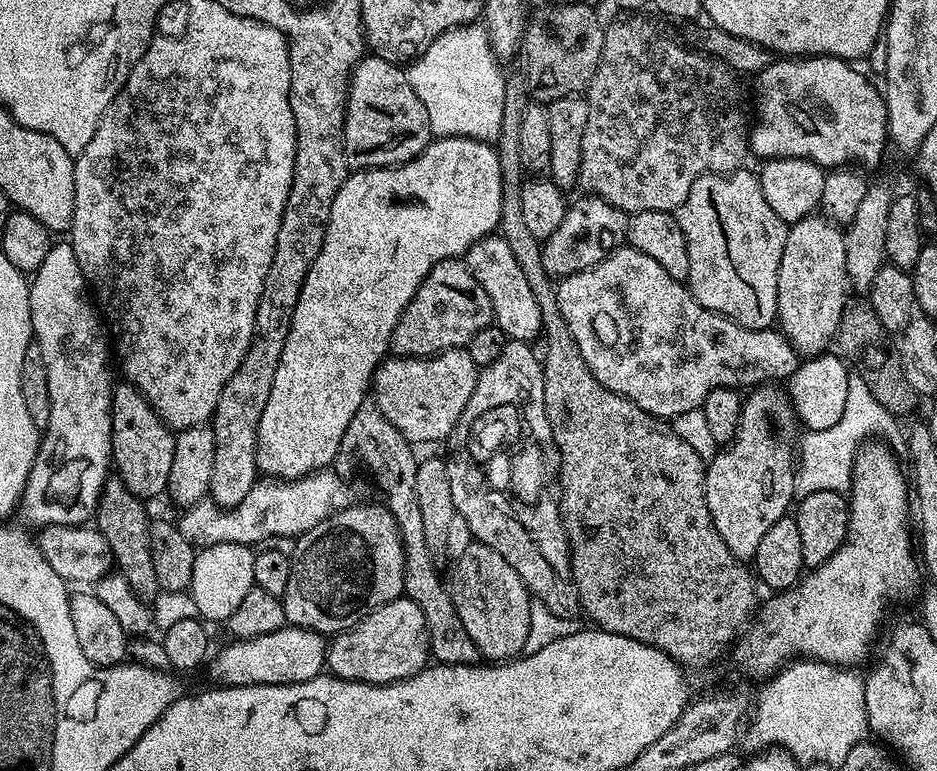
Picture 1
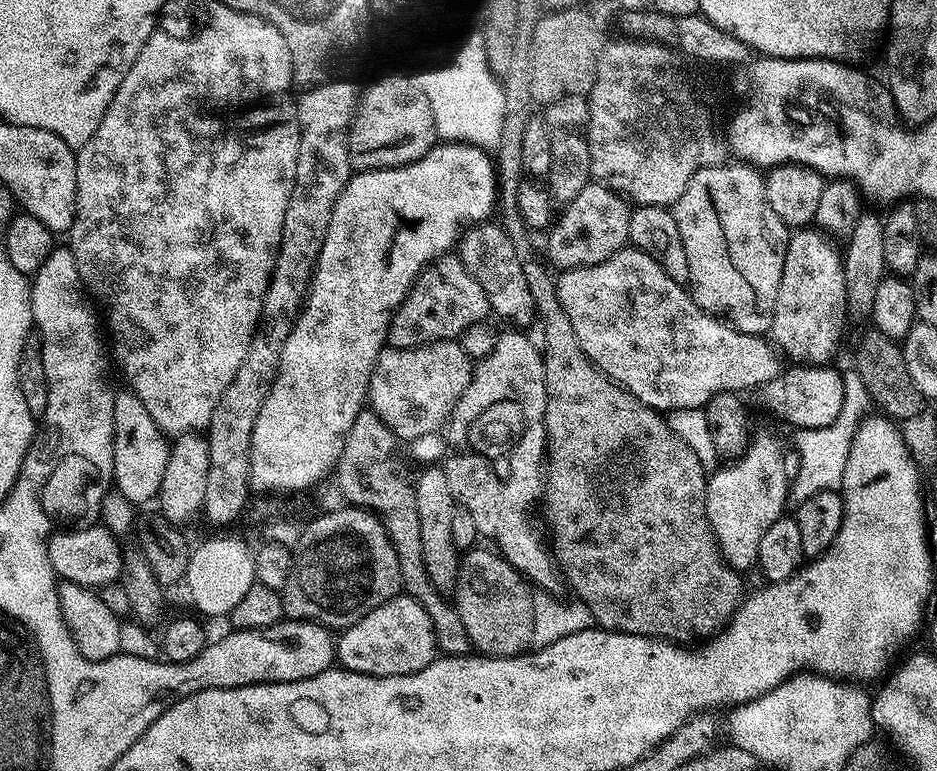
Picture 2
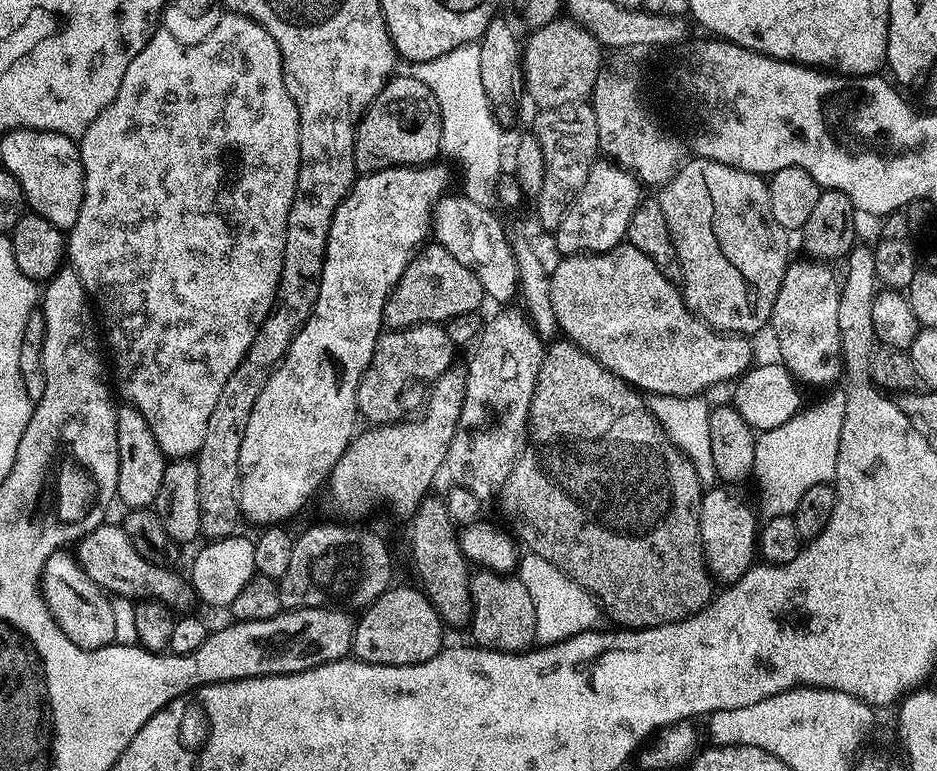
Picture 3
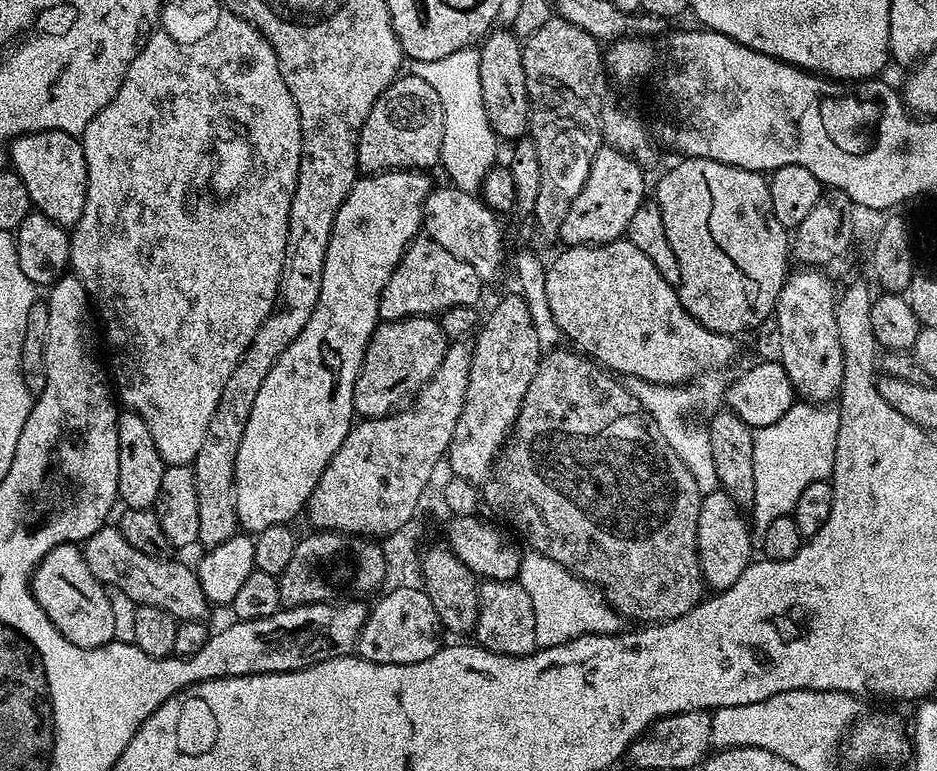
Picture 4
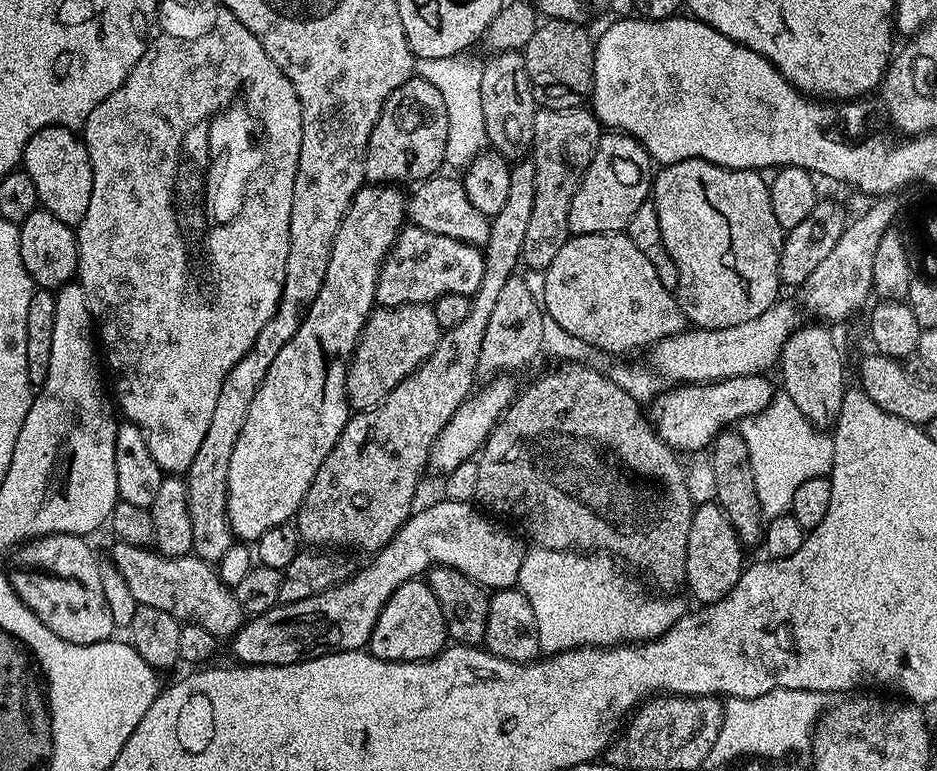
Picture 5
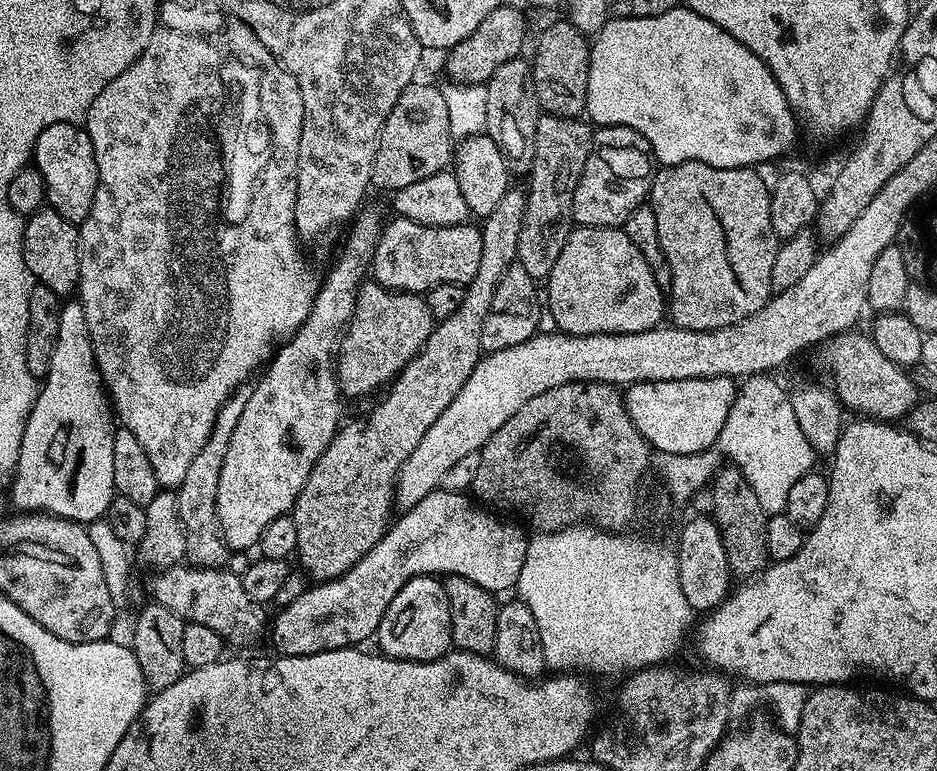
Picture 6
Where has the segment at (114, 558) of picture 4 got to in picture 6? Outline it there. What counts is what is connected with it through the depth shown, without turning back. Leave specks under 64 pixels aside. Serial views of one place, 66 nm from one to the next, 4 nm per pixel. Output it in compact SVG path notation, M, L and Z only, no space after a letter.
M177 566L157 571L155 575L151 596L155 603L166 606L166 610L178 614L187 623L210 626L225 642L244 644L259 634L263 624L265 627L265 609L246 594L240 577L224 568Z

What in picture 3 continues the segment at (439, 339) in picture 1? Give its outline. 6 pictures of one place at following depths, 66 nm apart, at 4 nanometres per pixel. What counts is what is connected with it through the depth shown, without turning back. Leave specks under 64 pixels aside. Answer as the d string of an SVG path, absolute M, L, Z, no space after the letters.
M435 242L421 247L406 266L402 278L392 288L384 307L384 328L401 330L416 324L438 324L452 321L458 315L476 312L486 297L476 275L462 266L450 250Z

